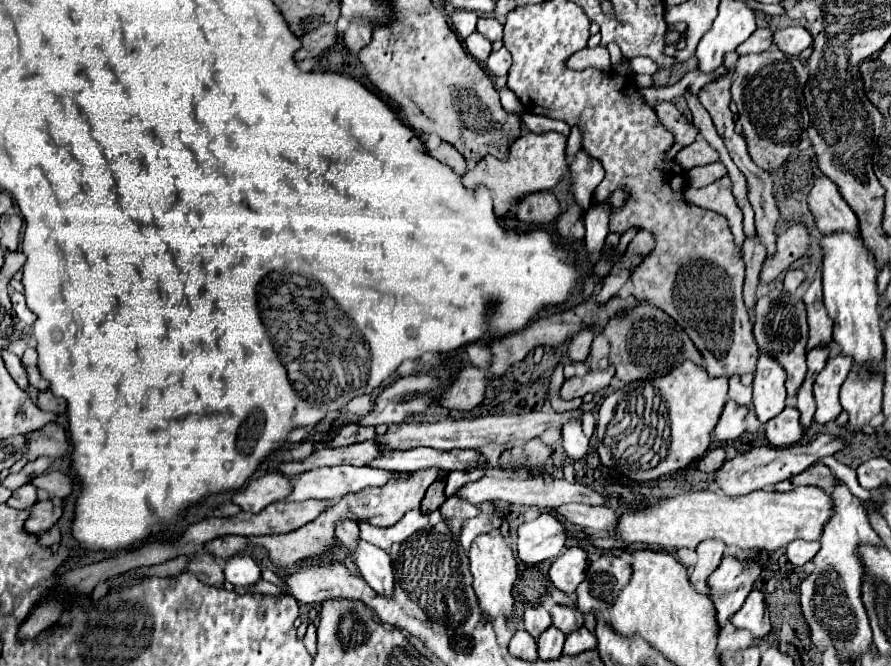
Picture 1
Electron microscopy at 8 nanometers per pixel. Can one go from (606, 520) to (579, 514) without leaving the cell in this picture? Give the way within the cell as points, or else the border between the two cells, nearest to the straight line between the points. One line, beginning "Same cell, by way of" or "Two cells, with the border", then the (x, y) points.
Same cell, by way of (591, 522)

